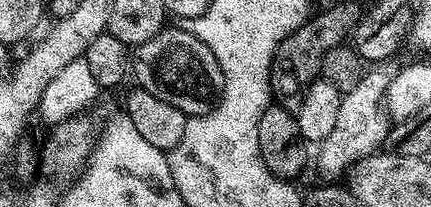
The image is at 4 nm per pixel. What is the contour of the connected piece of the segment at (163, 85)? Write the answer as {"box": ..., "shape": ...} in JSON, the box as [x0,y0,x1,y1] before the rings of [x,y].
{"box":[132,25,224,117],"shape":[[[173,25],[167,26],[158,34],[155,39],[142,43],[136,48],[132,55],[132,75],[138,78],[137,83],[141,90],[152,93],[152,97],[160,97],[160,101],[165,101],[167,105],[172,105],[180,109],[187,117],[195,115],[206,115],[214,107],[218,106],[222,90],[224,89],[224,73],[208,45],[194,36],[193,31],[183,29]]]}

